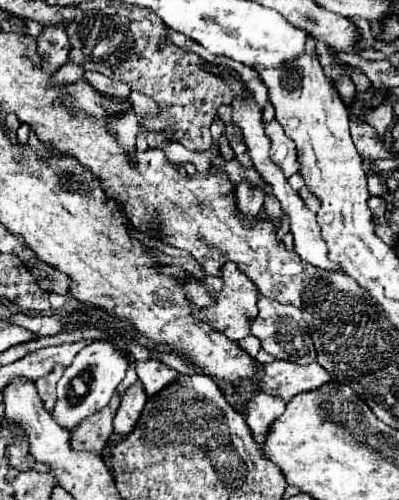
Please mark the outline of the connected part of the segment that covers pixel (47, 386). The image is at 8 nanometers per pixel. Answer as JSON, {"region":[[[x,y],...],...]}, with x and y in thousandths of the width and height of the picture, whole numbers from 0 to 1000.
{"region":[[[143,732],[143,740],[133,740],[133,748],[88,760],[93,784],[98,784],[98,792],[103,792],[103,800],[108,800],[108,808],[113,808],[118,820],[133,816],[133,800],[138,800],[138,768],[143,768],[148,756],[158,752],[158,744],[163,744],[163,736],[148,736],[148,732]]]}

